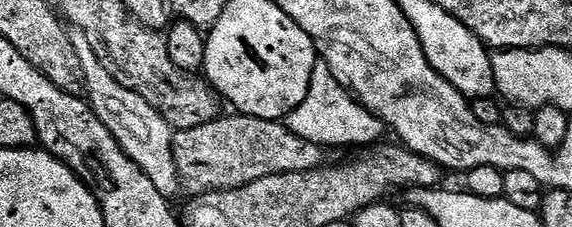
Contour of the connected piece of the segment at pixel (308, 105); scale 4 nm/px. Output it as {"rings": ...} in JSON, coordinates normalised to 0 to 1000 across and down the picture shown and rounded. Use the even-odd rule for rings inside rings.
{"rings":[[[558,264],[545,313],[544,379],[537,432],[495,542],[512,590],[531,621],[551,626],[566,652],[579,643],[610,643],[614,634],[638,652],[661,630],[671,599],[673,551],[652,493],[633,471],[628,441],[579,326],[577,295]]]}

